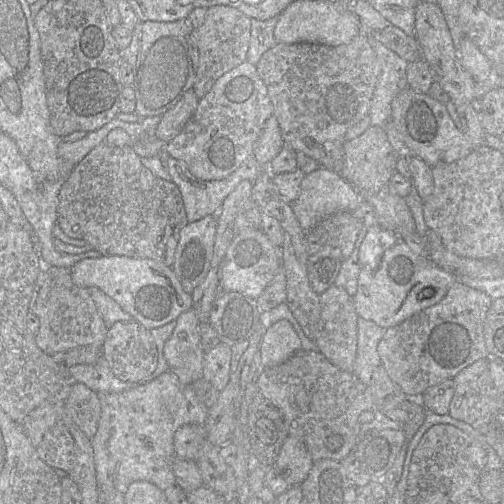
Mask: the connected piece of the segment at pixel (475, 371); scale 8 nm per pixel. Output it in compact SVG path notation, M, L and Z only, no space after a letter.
M482 358L462 369L454 378L455 392L449 405L452 418L466 422L482 434L487 434L488 425L495 413L503 408L502 394L491 378L488 358Z

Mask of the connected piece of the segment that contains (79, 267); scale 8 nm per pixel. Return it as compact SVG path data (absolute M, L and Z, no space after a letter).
M101 255L77 262L70 271L76 285L101 290L148 330L175 321L180 314L192 309L192 296L183 289L172 268L153 259Z

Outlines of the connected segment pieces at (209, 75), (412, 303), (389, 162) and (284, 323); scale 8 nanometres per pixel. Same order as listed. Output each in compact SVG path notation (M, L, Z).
M215 5L207 9L203 24L191 32L199 54L199 66L192 87L198 98L205 96L223 74L247 61L250 31L251 18L240 10L227 5Z
M423 239L399 240L385 251L376 270L360 270L353 296L355 310L360 318L387 329L439 303L457 281L453 273L438 267L428 258Z
M370 125L360 136L344 142L344 163L340 175L363 196L376 195L395 171L397 153L388 141L383 127Z
M280 320L266 329L258 348L265 368L285 362L300 350L300 338L287 320Z

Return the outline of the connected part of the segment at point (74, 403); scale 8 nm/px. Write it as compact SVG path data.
M73 383L64 402L64 410L72 423L89 439L98 429L101 416L101 401L98 393L82 383Z

